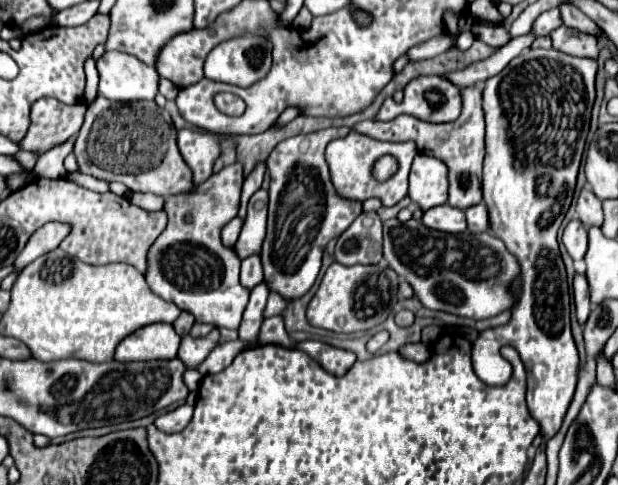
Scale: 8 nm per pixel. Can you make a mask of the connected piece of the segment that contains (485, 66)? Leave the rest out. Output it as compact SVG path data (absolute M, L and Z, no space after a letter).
M535 36L513 38L509 44L505 44L501 50L497 50L493 56L489 56L481 62L475 62L471 66L467 66L465 70L451 72L451 74L445 74L445 76L457 86L471 86L477 80L487 80L487 78L499 74L515 56L519 56L525 48L529 48L533 40L535 40Z

